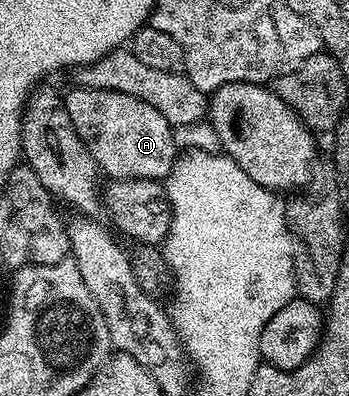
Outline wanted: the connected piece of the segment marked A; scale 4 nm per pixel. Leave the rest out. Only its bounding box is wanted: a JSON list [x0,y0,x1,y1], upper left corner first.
[64,86,179,180]

